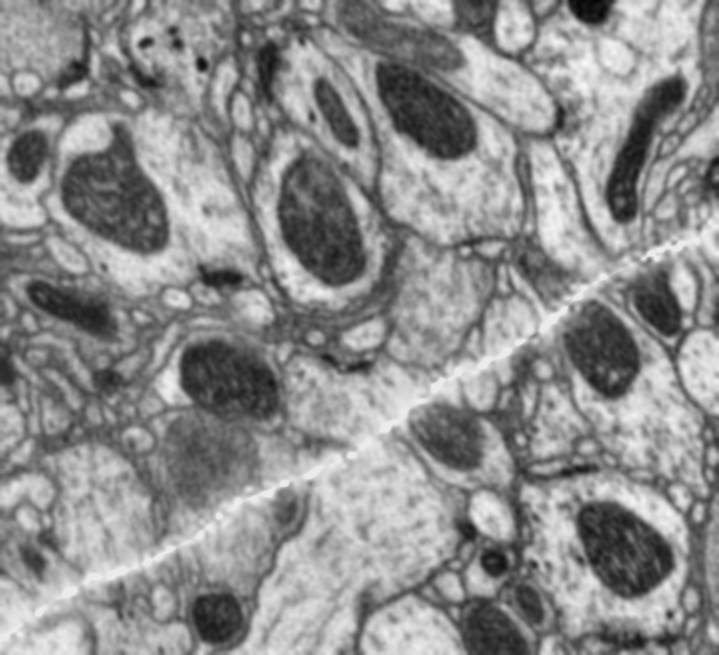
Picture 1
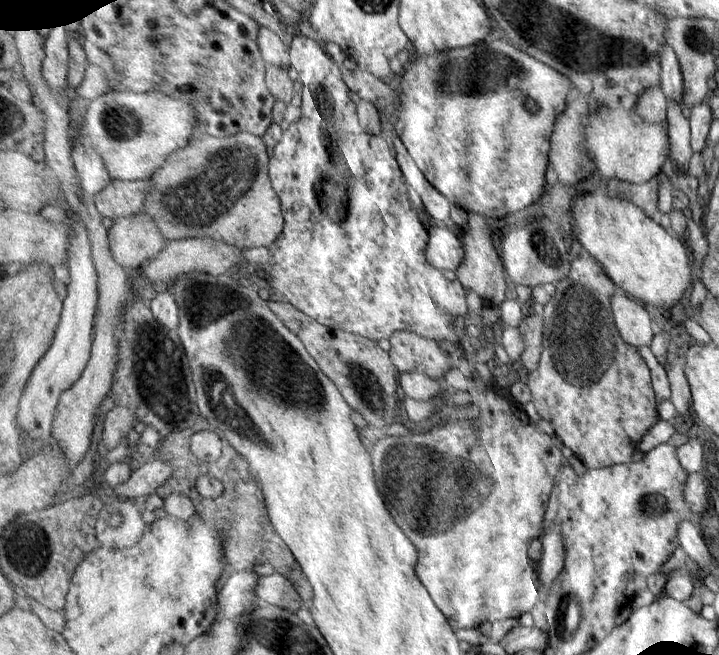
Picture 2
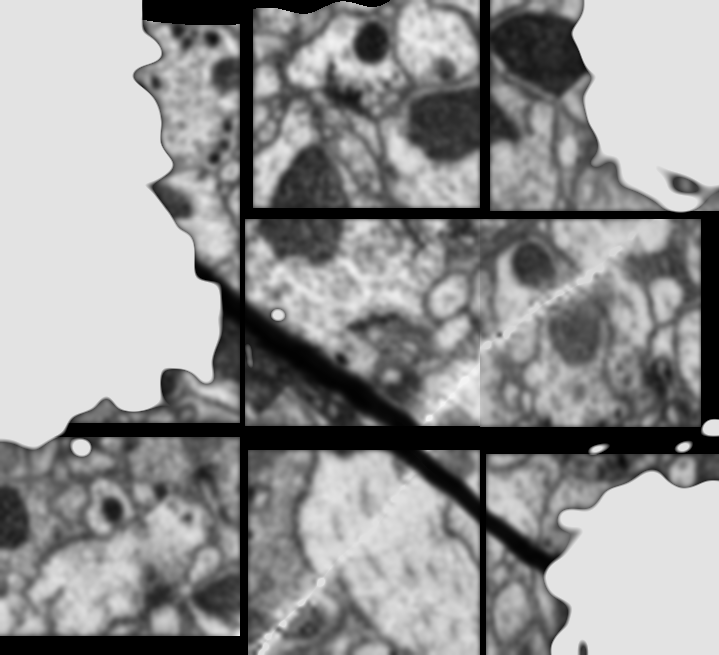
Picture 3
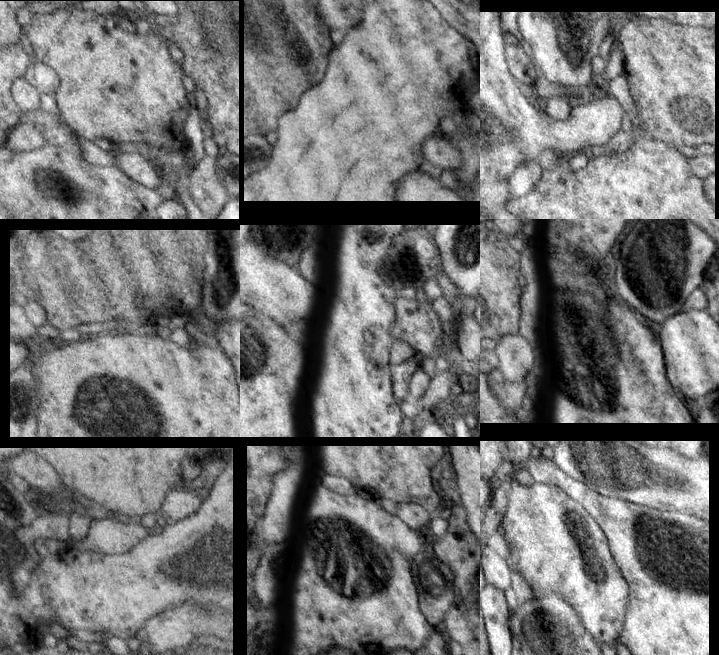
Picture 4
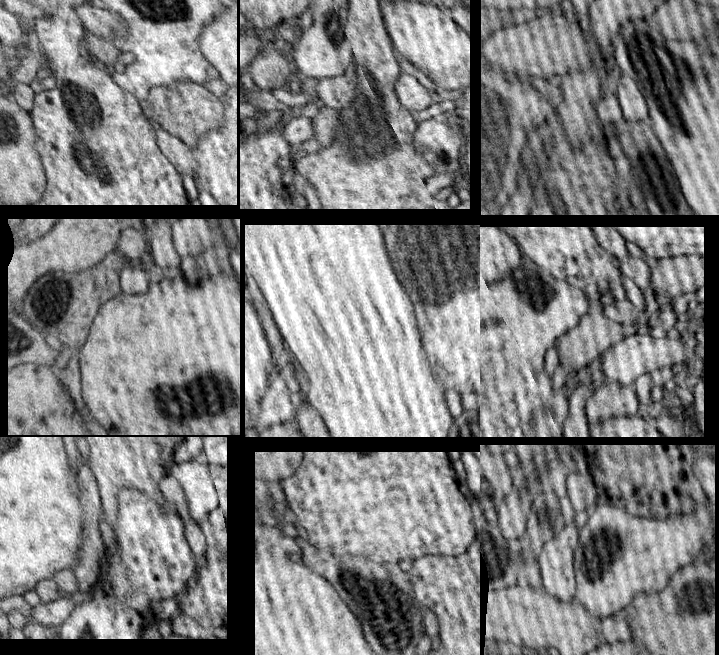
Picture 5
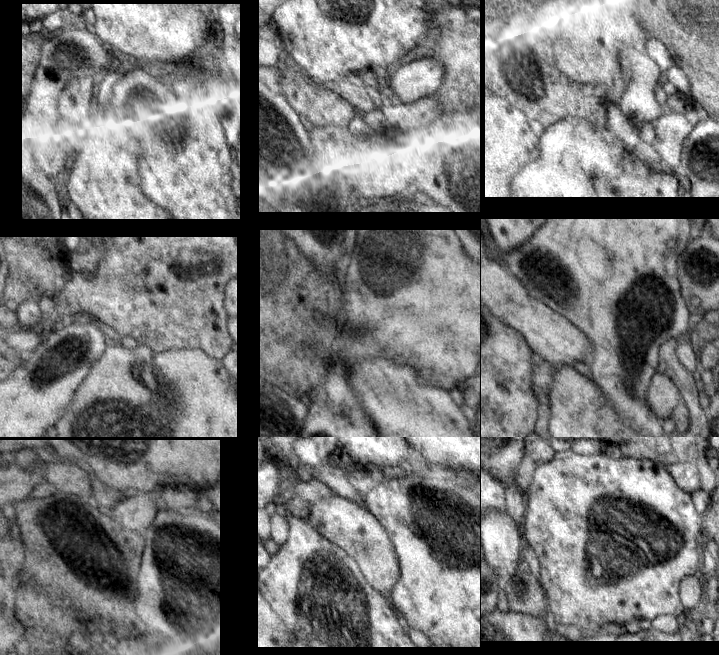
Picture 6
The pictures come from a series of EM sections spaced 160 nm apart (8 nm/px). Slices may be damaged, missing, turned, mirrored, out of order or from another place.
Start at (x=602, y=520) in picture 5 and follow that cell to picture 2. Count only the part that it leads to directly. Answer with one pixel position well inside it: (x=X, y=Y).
(x=133, y=129)

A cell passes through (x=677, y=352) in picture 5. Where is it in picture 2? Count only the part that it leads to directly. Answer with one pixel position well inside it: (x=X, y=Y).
(x=625, y=149)

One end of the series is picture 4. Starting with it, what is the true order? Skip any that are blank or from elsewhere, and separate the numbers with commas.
4, 1, 6, 3, 2, 5

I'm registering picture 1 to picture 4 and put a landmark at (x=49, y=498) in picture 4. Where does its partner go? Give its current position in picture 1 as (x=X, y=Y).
(x=53, y=276)

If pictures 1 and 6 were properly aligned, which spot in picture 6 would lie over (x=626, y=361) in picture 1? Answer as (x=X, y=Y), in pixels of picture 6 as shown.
(x=181, y=146)

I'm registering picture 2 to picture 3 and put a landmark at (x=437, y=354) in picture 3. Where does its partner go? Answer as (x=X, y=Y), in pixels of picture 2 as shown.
(x=432, y=364)

